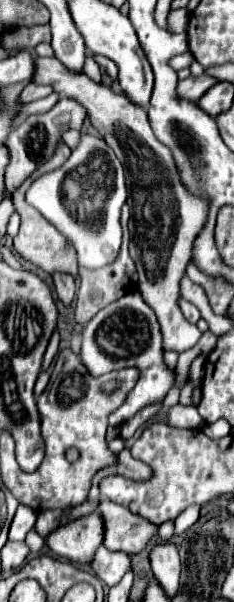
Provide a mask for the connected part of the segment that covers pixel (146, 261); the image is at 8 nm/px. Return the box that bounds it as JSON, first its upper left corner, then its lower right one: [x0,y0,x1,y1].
[34,57,208,353]

